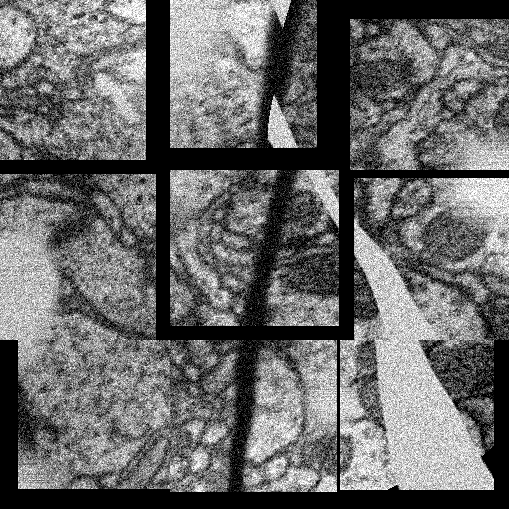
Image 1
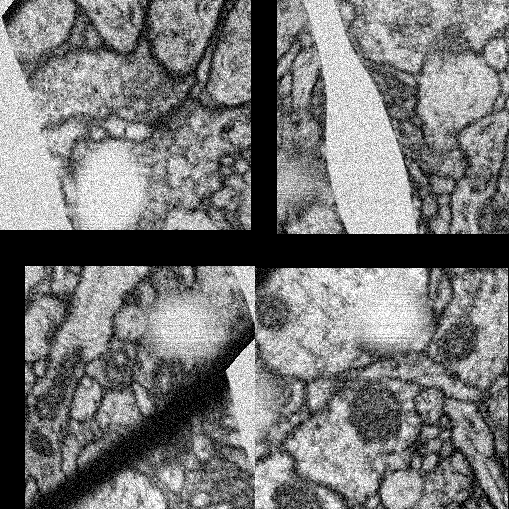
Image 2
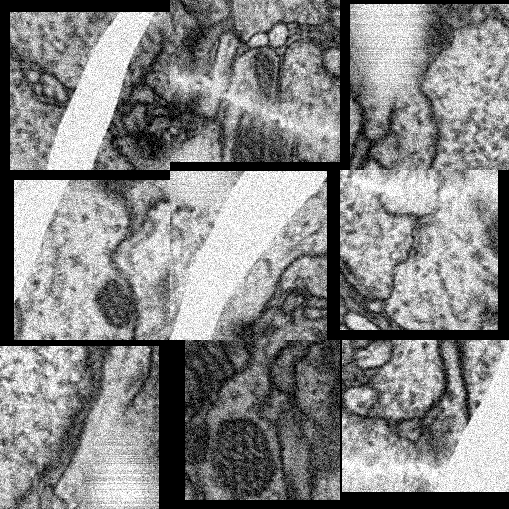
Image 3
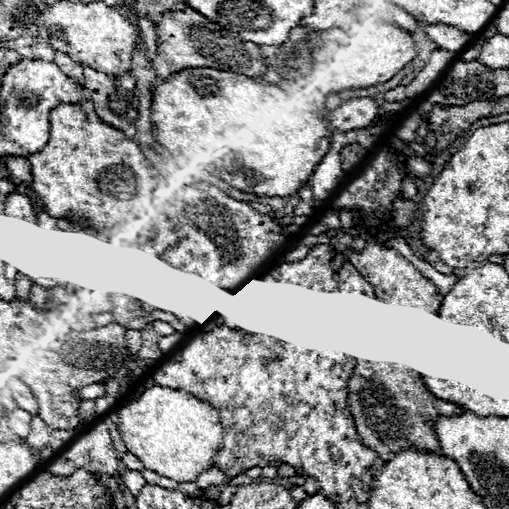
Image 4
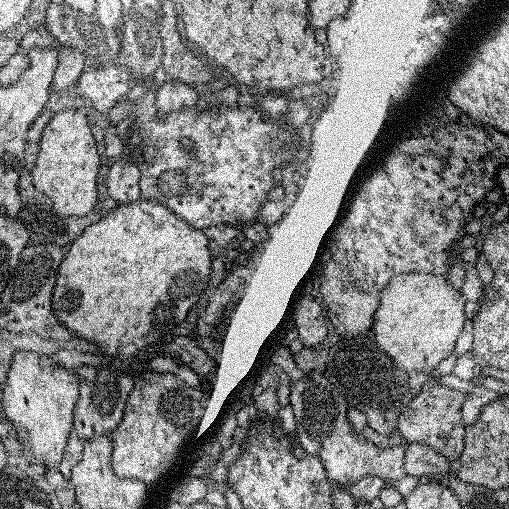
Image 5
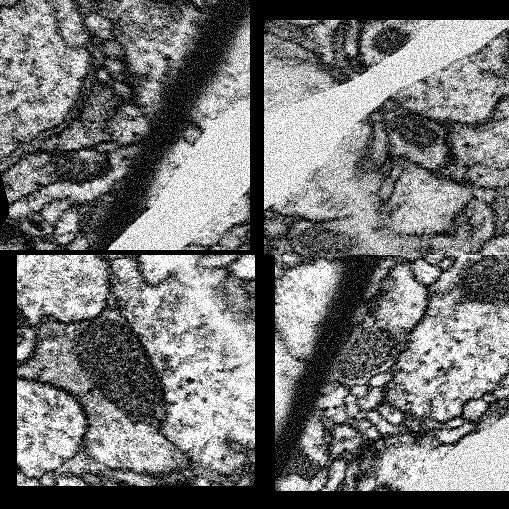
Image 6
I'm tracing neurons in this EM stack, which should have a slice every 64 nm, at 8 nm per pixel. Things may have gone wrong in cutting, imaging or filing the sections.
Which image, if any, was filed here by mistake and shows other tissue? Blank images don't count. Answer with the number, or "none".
3

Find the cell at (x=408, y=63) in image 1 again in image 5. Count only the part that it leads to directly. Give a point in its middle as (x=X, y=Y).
(x=321, y=425)

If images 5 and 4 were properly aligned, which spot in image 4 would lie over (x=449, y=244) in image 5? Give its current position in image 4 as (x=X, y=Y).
(x=257, y=452)

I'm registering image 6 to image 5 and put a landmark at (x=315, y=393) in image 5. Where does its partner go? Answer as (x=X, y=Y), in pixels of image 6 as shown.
(x=358, y=360)

